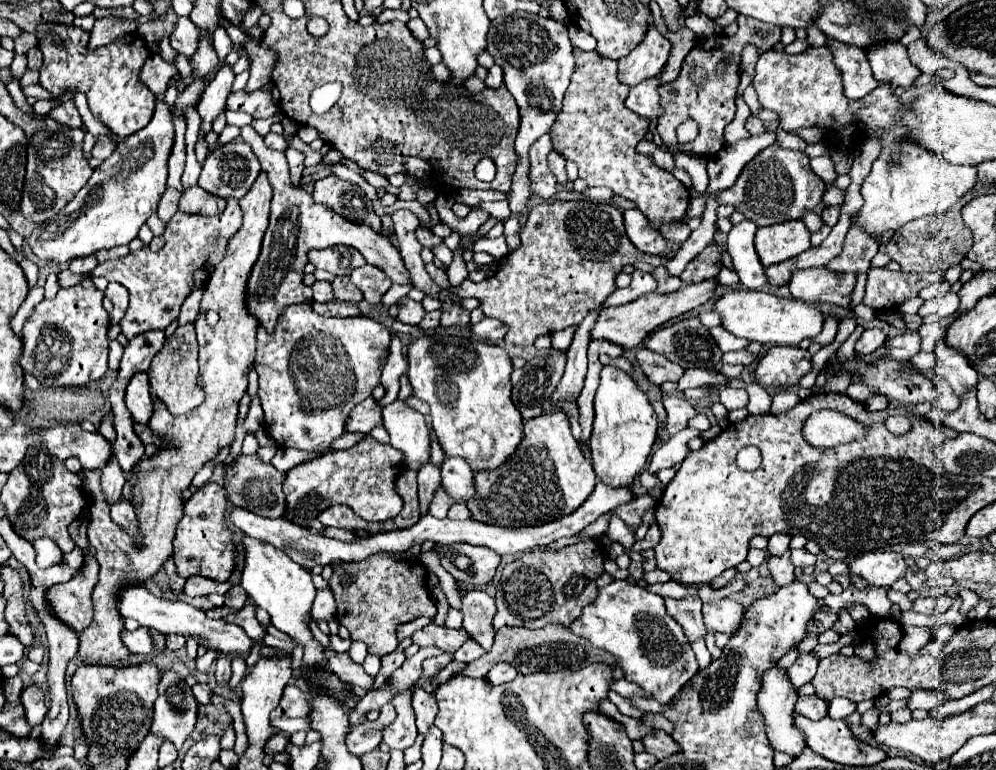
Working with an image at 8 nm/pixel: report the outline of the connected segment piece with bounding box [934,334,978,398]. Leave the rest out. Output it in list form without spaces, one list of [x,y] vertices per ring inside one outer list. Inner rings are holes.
[[[944,334],[938,338],[934,354],[936,354],[936,364],[938,364],[936,372],[950,384],[950,388],[954,390],[958,398],[962,398],[966,392],[970,392],[978,384],[976,370],[968,364],[964,354],[946,346]]]

